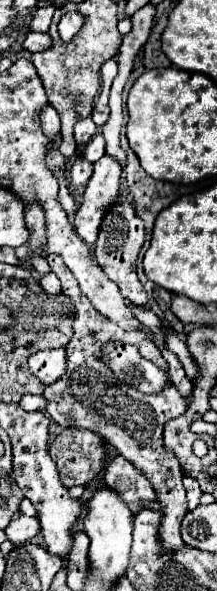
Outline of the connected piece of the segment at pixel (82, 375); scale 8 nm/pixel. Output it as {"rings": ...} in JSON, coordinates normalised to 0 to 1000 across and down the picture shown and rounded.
{"rings":[[[217,433],[217,443],[235,457],[272,467],[290,494],[346,508],[346,545],[336,545],[336,572],[300,589],[309,633],[281,643],[263,643],[263,650],[207,653],[207,667],[198,667],[217,673],[207,694],[290,724],[355,721],[355,724],[401,724],[401,728],[447,731],[456,738],[475,738],[475,745],[521,751],[558,772],[613,782],[613,788],[641,792],[696,812],[724,832],[724,846],[760,856],[751,880],[742,880],[742,920],[760,931],[816,931],[834,927],[834,917],[843,917],[825,904],[825,890],[834,890],[843,873],[862,870],[862,843],[853,843],[853,826],[834,819],[834,809],[843,809],[834,788],[806,768],[760,761],[742,734],[751,734],[760,714],[834,704],[862,694],[862,684],[880,680],[880,673],[843,677],[788,646],[779,646],[779,657],[760,657],[760,663],[724,663],[687,670],[668,670],[659,663],[631,663],[594,650],[558,650],[558,643],[521,636],[521,626],[484,613],[465,613],[465,596],[502,575],[631,585],[650,602],[724,616],[760,629],[760,636],[779,636],[770,613],[751,609],[705,575],[687,575],[696,558],[677,558],[650,548],[650,555],[622,555],[613,562],[567,562],[567,555],[539,555],[539,548],[521,548],[512,541],[484,541],[484,535],[465,535],[410,514],[410,508],[364,491],[346,467],[327,464],[327,457],[290,447],[272,433]]]}

